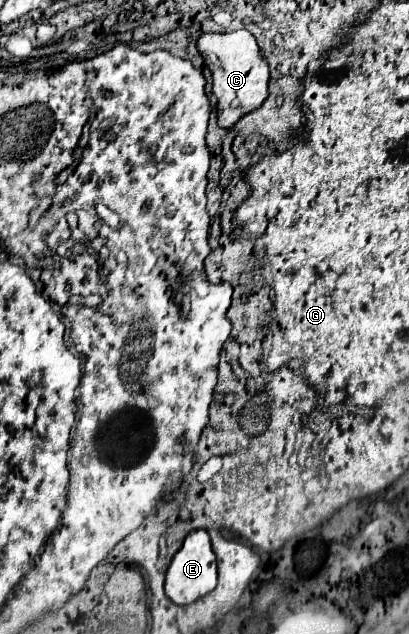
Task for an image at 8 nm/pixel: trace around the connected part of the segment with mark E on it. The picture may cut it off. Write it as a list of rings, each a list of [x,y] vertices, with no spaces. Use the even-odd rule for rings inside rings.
[[[194,530],[184,538],[182,548],[174,554],[172,564],[166,572],[166,596],[176,604],[186,606],[214,590],[214,586],[216,586],[216,556],[212,552],[210,538],[206,530]]]

